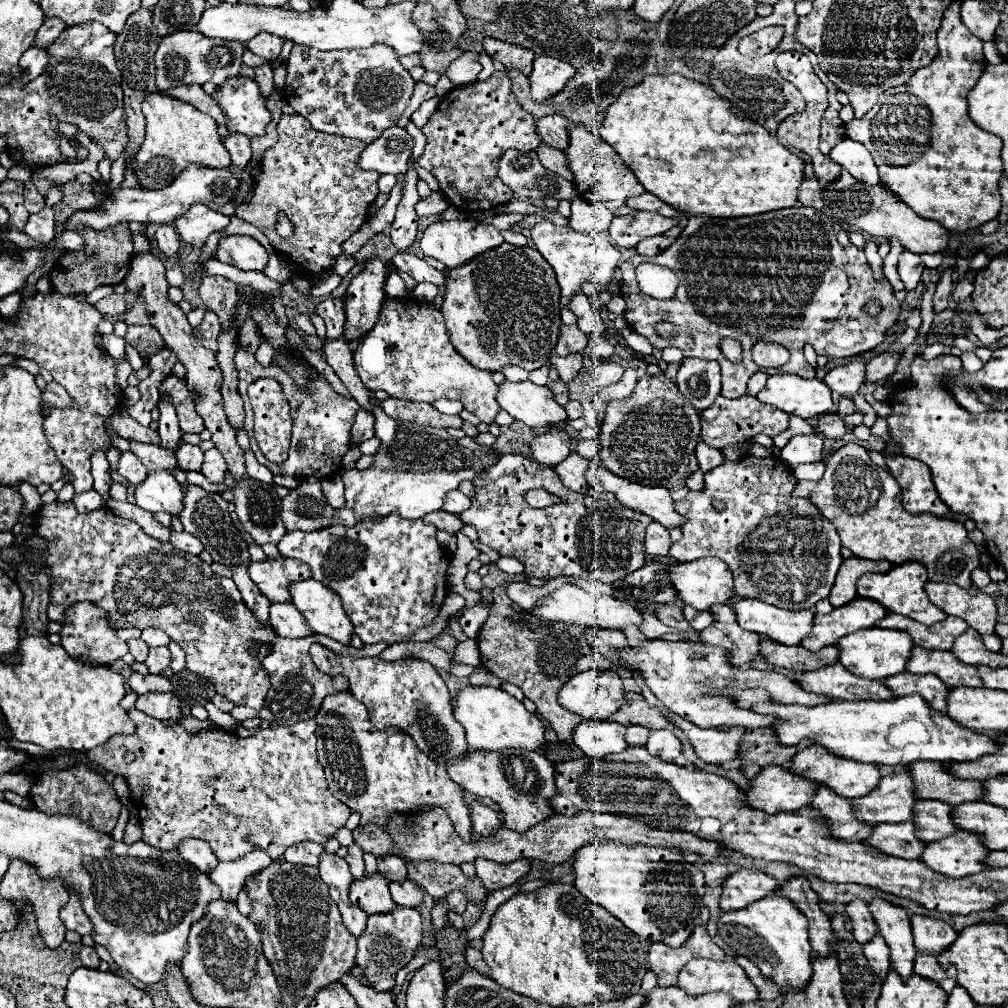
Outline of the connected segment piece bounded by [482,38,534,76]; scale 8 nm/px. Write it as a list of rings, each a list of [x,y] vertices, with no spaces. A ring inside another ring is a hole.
[[[484,38],[482,42],[484,46],[484,52],[492,58],[492,60],[498,60],[502,62],[508,70],[514,68],[514,70],[520,70],[524,76],[528,76],[532,72],[532,60],[534,60],[534,54],[522,46],[514,46],[514,44],[508,44],[508,42],[500,42],[500,40],[494,40],[494,38]]]

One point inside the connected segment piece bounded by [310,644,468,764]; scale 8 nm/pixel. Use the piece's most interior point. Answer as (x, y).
(409, 695)

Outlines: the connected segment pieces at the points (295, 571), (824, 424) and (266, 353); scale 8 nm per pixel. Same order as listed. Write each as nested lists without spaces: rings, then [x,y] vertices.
[[[264,560],[250,564],[250,578],[270,602],[288,602],[288,586],[312,578],[310,568],[300,560]]]
[[[822,414],[818,418],[816,430],[826,438],[842,438],[844,436],[844,420],[840,420],[838,414]]]
[[[264,341],[255,353],[257,361],[264,367],[268,367],[272,362],[274,350],[268,342]]]

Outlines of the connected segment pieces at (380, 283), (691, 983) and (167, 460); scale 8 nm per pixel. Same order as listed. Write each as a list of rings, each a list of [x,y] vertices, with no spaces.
[[[372,258],[364,272],[360,272],[346,290],[346,332],[344,338],[348,342],[360,340],[366,332],[374,328],[380,316],[382,300],[386,296],[384,282],[386,282],[388,266]]]
[[[690,960],[678,976],[678,988],[686,990],[692,996],[724,992],[744,1004],[758,998],[758,988],[734,960]]]
[[[130,442],[132,446],[132,454],[140,458],[140,462],[150,470],[150,472],[158,472],[158,470],[174,470],[176,468],[176,456],[174,452],[168,452],[160,446],[154,444],[140,444],[140,442]]]

